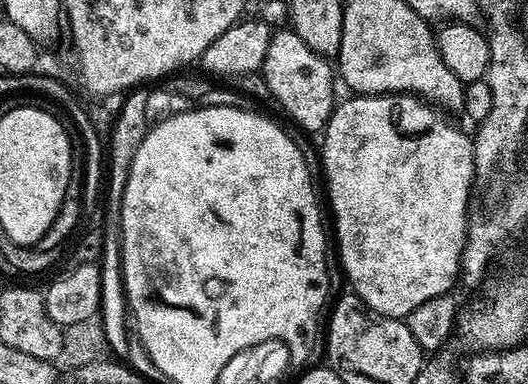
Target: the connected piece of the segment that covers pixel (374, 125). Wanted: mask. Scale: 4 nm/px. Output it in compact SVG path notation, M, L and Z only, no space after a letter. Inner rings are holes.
M386 93L383 95L354 94L353 99L345 99L334 106L329 124L323 132L325 140L321 143L321 163L325 166L325 183L329 186L329 203L333 206L333 215L337 218L337 247L341 250L341 267L349 278L352 290L373 311L383 313L392 319L405 319L423 301L431 297L450 294L454 290L453 282L462 274L461 255L465 252L465 239L469 236L471 218L471 198L473 178L478 174L473 156L473 140L470 132L460 131L444 110L438 109L432 102L413 93Z

